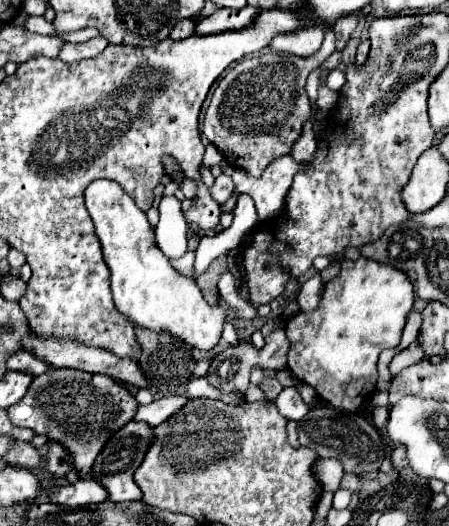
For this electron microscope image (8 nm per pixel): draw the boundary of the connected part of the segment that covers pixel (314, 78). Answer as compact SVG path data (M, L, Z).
M326 66L316 68L316 72L312 72L312 74L308 76L306 90L308 90L308 96L310 96L310 100L312 100L312 106L316 104L316 96L318 96L318 76L320 76L320 70L322 70L322 68L326 68Z

